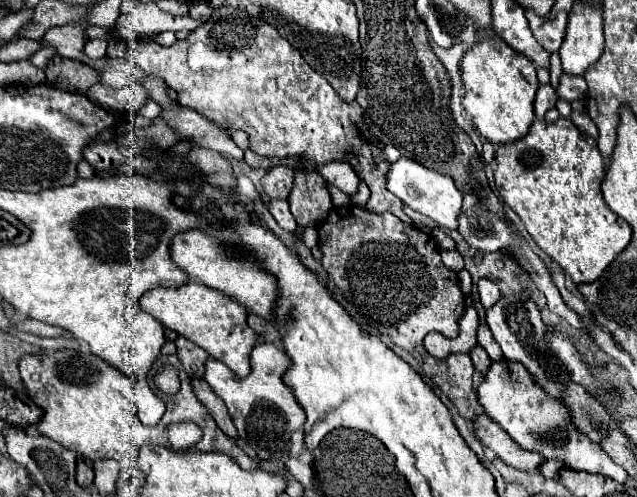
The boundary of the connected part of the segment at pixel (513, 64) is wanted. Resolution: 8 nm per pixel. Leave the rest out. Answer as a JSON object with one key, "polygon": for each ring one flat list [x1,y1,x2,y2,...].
{"polygon":[[484,37,468,49,460,61,466,97,462,101,478,133,494,145,522,139,534,119,534,95,538,89,534,63,508,47,498,37]]}

